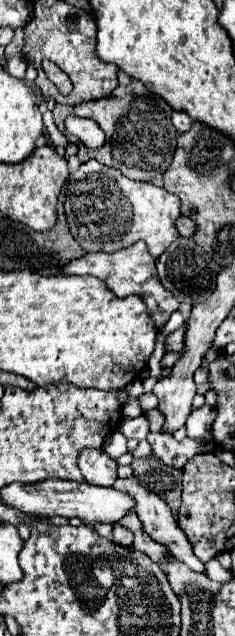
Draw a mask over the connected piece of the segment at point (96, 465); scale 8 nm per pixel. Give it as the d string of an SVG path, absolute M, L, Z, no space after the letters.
M85 448L79 454L79 470L89 484L113 486L117 480L117 462L103 448Z

